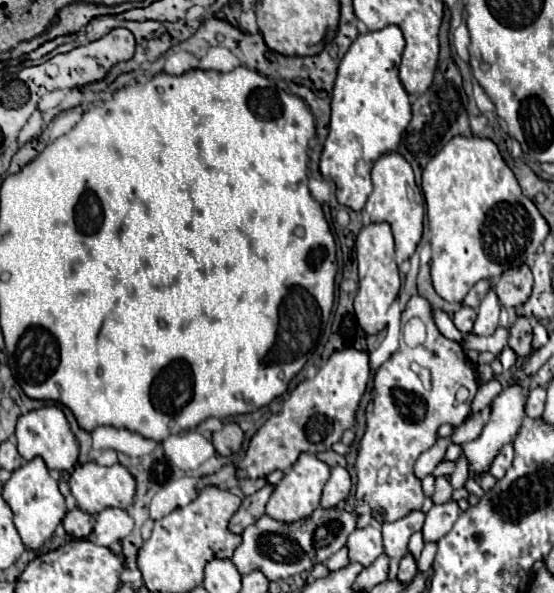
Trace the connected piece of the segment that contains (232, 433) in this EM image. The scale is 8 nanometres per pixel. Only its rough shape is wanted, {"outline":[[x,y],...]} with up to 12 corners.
{"outline":[[225,423],[213,433],[213,447],[221,455],[241,449],[243,431],[237,423]]}

